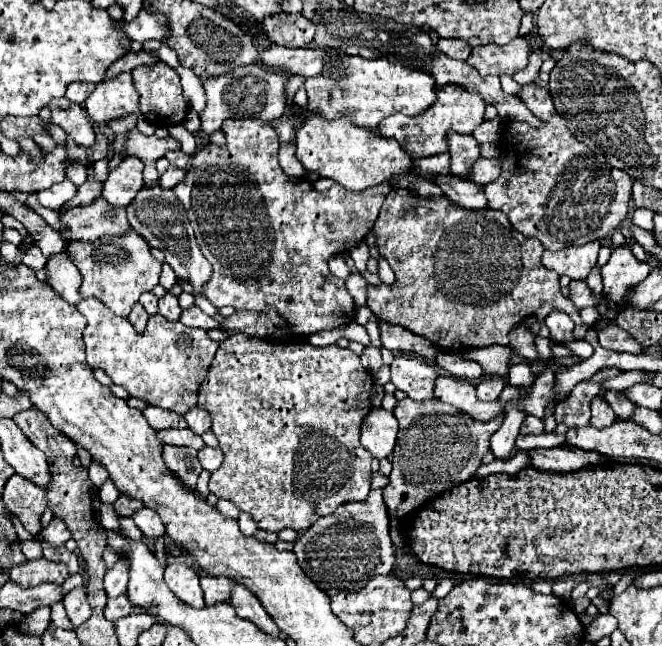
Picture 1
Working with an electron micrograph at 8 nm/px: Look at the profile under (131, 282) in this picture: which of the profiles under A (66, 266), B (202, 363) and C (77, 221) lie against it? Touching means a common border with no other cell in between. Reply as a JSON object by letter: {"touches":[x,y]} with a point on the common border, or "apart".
{"A":{"touches":[79,273]},"B":{"touches":[107,306]},"C":{"touches":[99,238]}}

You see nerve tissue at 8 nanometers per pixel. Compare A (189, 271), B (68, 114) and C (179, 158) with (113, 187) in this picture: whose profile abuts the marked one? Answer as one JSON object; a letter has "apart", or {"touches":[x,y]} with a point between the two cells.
{"A":{"touches":[135,196]},"B":"apart","C":"apart"}

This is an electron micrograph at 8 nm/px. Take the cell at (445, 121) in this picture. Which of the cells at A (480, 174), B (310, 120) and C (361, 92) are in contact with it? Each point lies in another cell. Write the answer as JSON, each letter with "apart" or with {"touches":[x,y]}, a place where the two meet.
{"A":"apart","B":{"touches":[397,143]},"C":{"touches":[407,114]}}

